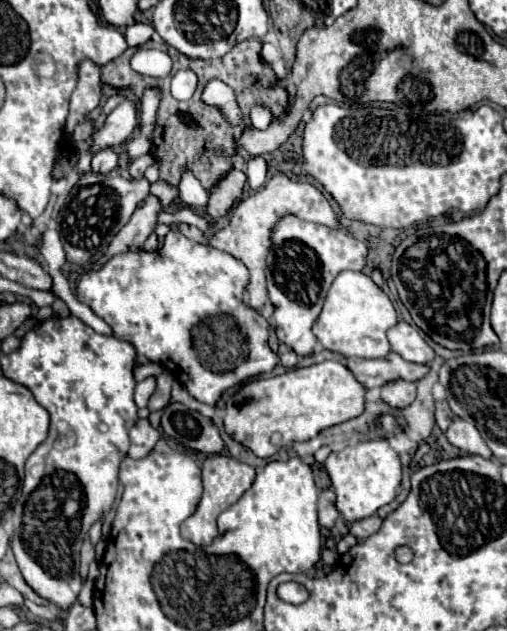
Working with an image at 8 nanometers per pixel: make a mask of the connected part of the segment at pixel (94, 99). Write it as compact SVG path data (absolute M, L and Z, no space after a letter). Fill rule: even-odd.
M91 61L79 63L79 81L77 89L71 95L71 109L67 117L67 133L73 133L75 125L83 121L95 107L99 107L101 99L101 81L99 81L99 67Z

